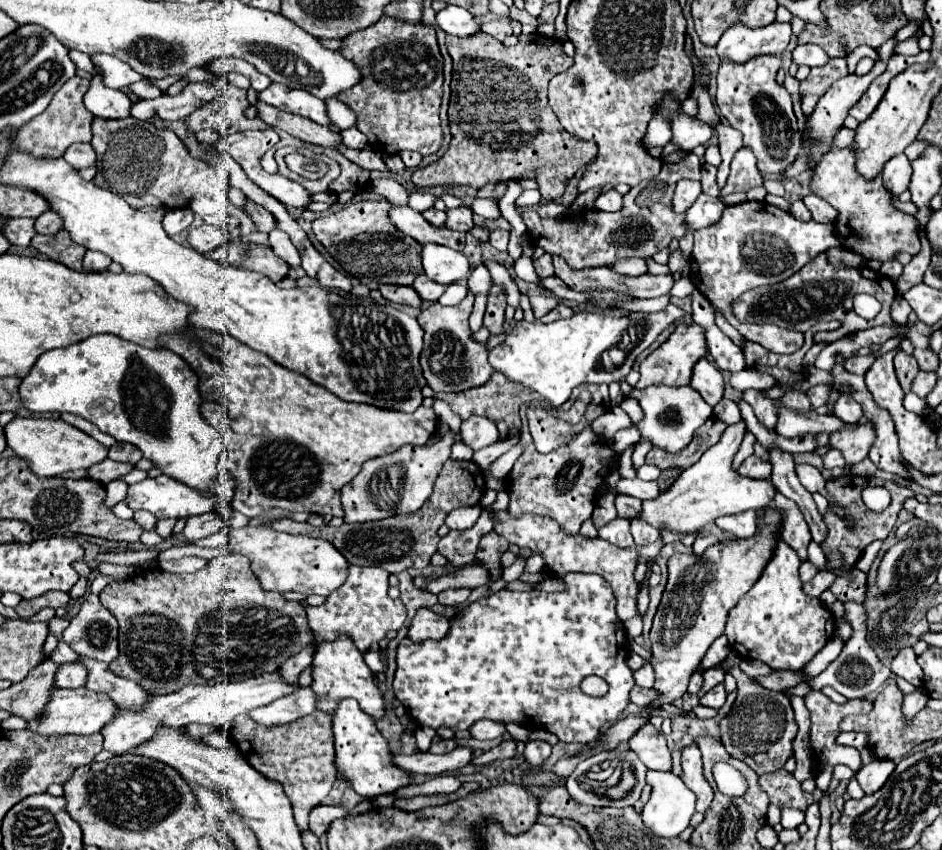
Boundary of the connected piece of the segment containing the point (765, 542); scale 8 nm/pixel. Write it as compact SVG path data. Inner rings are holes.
M767 509L753 537L717 543L699 557L693 553L677 553L669 559L667 589L651 627L651 665L655 669L653 687L661 691L663 697L661 701L651 703L649 709L653 709L657 703L671 703L687 691L689 677L701 665L701 659L705 657L711 643L723 633L729 611L753 587L763 567L767 565L779 537L779 523L779 513Z

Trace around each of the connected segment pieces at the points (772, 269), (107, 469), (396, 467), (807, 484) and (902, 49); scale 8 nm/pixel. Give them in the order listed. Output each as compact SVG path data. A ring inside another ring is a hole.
M745 201L741 205L725 207L719 223L695 231L695 247L691 261L689 279L693 285L723 311L727 321L745 337L751 339L773 353L793 353L803 343L803 333L781 329L777 325L755 325L741 323L733 315L733 301L749 289L775 285L791 275L795 275L805 263L815 259L829 247L839 245L833 225L823 225L817 221L797 221L787 211L773 205Z
M105 459L105 461L101 461L99 465L93 465L93 467L89 469L89 477L101 481L103 485L107 485L109 481L127 475L131 469L135 469L135 465L131 465L131 463L117 463L117 461Z
M449 431L433 445L423 445L423 447L403 445L395 453L369 459L361 467L359 475L341 491L345 523L377 521L401 513L415 513L417 509L421 509L433 491L433 483L443 463L449 459L451 445L453 445L453 433Z
M797 465L797 477L799 477L801 485L807 491L811 491L811 493L817 491L817 493L825 495L833 503L833 499L825 491L825 479L823 479L823 475L821 475L821 471L817 467L813 467L813 465Z
M911 37L909 41L901 41L895 47L897 55L917 55L919 53L919 45L917 45L917 37Z

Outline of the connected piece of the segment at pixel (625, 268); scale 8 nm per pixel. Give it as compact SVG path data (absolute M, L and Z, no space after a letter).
M627 257L627 259L619 259L615 265L607 265L609 269L615 269L619 271L621 275L645 275L647 271L647 265L643 259L639 257Z

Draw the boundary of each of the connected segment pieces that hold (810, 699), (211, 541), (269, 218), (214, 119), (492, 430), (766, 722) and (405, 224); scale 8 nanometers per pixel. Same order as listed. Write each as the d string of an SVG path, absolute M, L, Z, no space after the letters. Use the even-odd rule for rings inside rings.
M811 691L807 693L805 697L805 707L809 709L811 713L811 747L813 747L813 753L815 753L815 759L817 759L817 775L815 775L815 783L817 787L823 791L823 799L829 799L829 793L827 793L827 787L831 783L831 775L833 775L833 767L843 763L847 767L851 767L853 771L859 771L861 769L861 757L859 757L859 751L853 749L853 747L845 747L845 745L839 745L835 739L839 737L841 729L839 729L839 723L843 717L847 715L857 715L857 713L869 713L873 709L873 703L867 701L867 699L853 699L849 701L847 705L837 705L833 703L827 695L823 695L821 691Z
M227 526L226 528L222 529L216 534L200 539L199 541L195 541L193 543L187 542L183 545L193 544L193 545L199 545L200 547L214 547L215 546L215 548L217 548L218 546L221 546L222 548L222 545L223 546L226 545L229 541L229 536L228 536L229 531L230 531L230 527Z
M245 199L245 211L247 211L247 213L249 213L249 217L253 219L253 223L255 223L257 231L261 231L261 233L269 233L269 231L273 231L273 229L275 229L273 215L271 215L271 213L267 213L261 205L253 203L251 199Z
M225 87L217 99L205 103L185 119L187 127L197 133L201 129L215 129L221 137L247 131L247 129L267 129L269 125L261 119L247 119L245 117L245 89L239 87Z
M469 417L467 421L463 421L461 435L463 435L463 443L473 451L479 451L499 439L495 423L489 421L487 417Z
M729 651L723 663L727 665L727 671L737 679L737 699L729 715L725 715L719 723L721 743L731 757L747 763L759 775L783 767L785 761L793 755L791 743L799 729L789 699L779 691L769 691L761 687L757 681L753 681L753 677L743 673L739 667L741 657L735 651Z
M391 205L389 219L401 233L411 235L419 243L437 243L455 251L463 251L465 247L465 233L451 231L447 227L435 227L427 223L421 213L413 211L407 205Z

